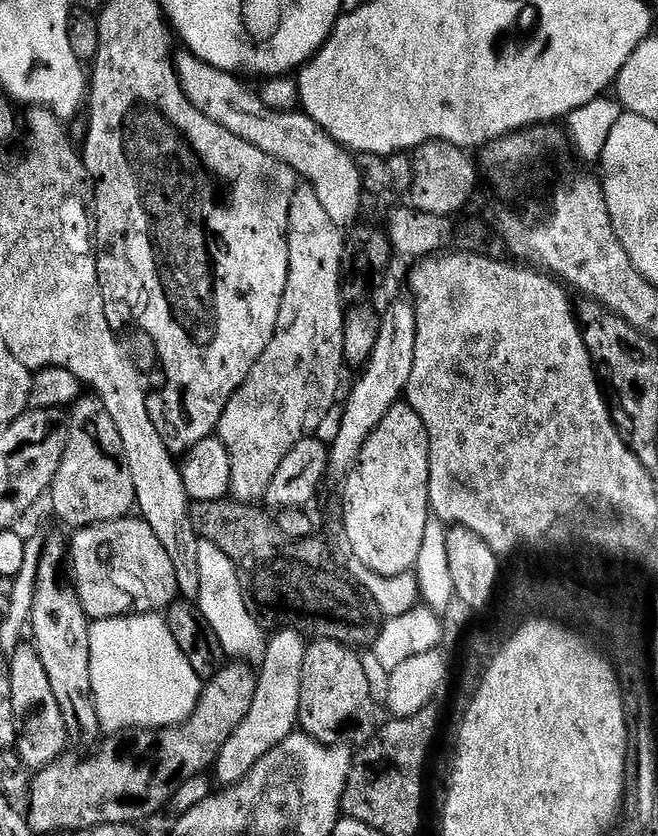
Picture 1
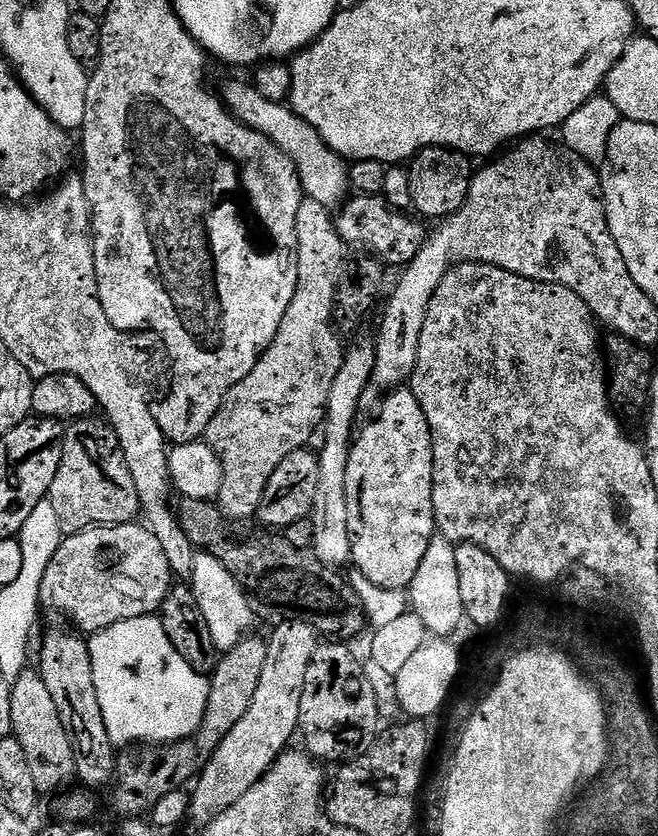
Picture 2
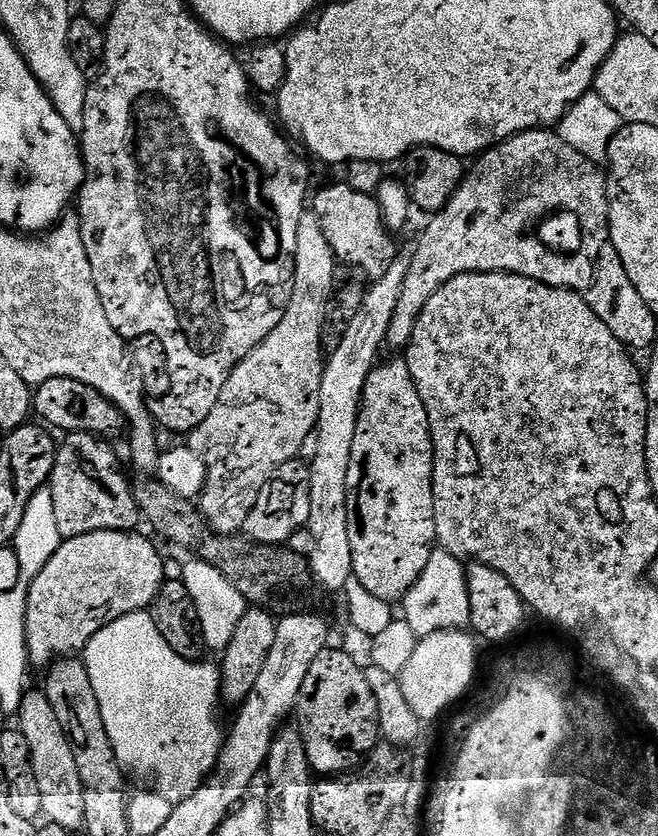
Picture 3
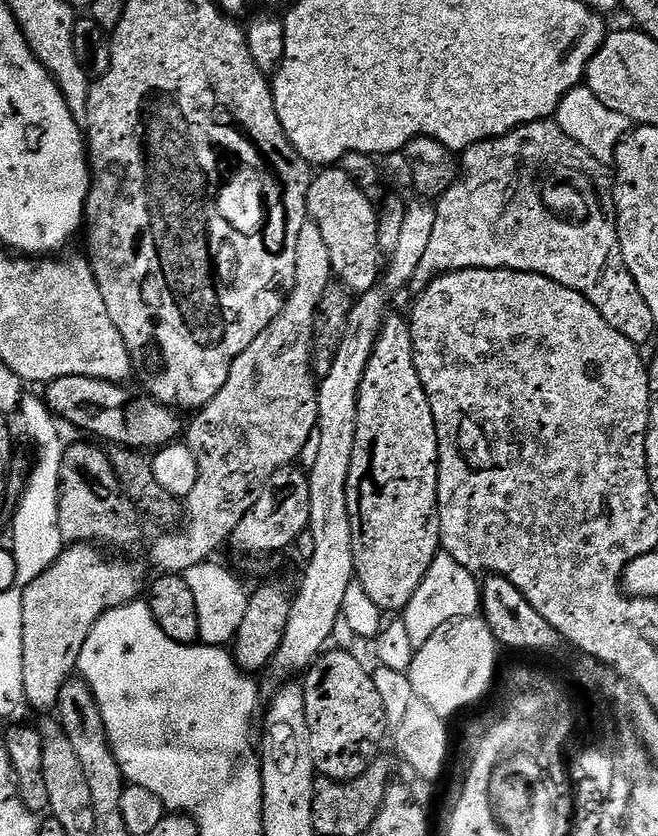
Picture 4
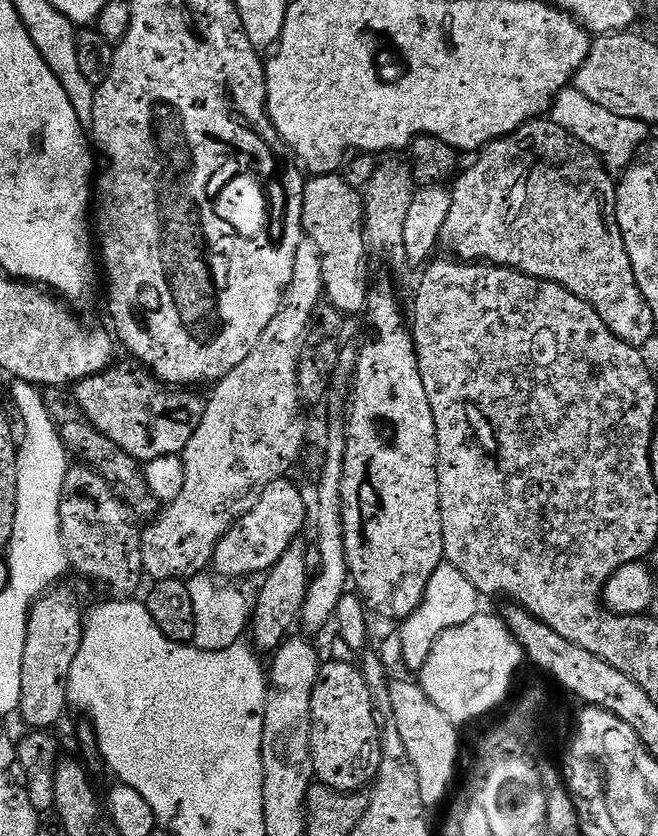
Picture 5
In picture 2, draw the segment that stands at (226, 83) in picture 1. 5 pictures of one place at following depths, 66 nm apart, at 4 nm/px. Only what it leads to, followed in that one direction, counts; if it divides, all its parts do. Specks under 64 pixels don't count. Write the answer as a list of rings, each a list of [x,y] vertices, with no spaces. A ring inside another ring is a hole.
[[[232,80],[222,91],[224,105],[232,115],[238,117],[243,124],[258,130],[264,136],[269,136],[278,150],[286,154],[299,170],[307,199],[322,202],[329,210],[336,210],[343,205],[350,192],[348,183],[349,165],[310,126],[310,122],[303,120],[287,103],[275,104],[262,94],[258,94],[255,83],[244,80]]]

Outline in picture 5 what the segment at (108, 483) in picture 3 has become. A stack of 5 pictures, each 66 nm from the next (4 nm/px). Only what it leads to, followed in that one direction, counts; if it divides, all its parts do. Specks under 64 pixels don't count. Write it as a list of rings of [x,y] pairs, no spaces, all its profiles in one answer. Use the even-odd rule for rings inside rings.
[[[69,467],[61,494],[62,546],[68,555],[68,563],[73,573],[76,571],[78,575],[101,584],[109,592],[108,596],[117,601],[127,601],[135,597],[135,592],[140,588],[140,579],[145,579],[146,576],[142,562],[141,529],[136,528],[135,522],[137,523],[132,509],[122,503],[118,494],[114,494],[114,490],[106,486],[106,482],[93,468]]]

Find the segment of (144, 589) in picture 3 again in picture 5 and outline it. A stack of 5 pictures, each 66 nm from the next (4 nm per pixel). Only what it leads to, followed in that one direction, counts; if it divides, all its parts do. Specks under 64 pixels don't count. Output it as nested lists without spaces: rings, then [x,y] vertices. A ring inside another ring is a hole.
[[[49,591],[31,606],[26,630],[26,654],[22,654],[22,694],[18,716],[21,716],[32,730],[52,730],[70,708],[68,699],[68,679],[75,656],[82,646],[85,613],[80,613],[80,604],[68,592]]]

